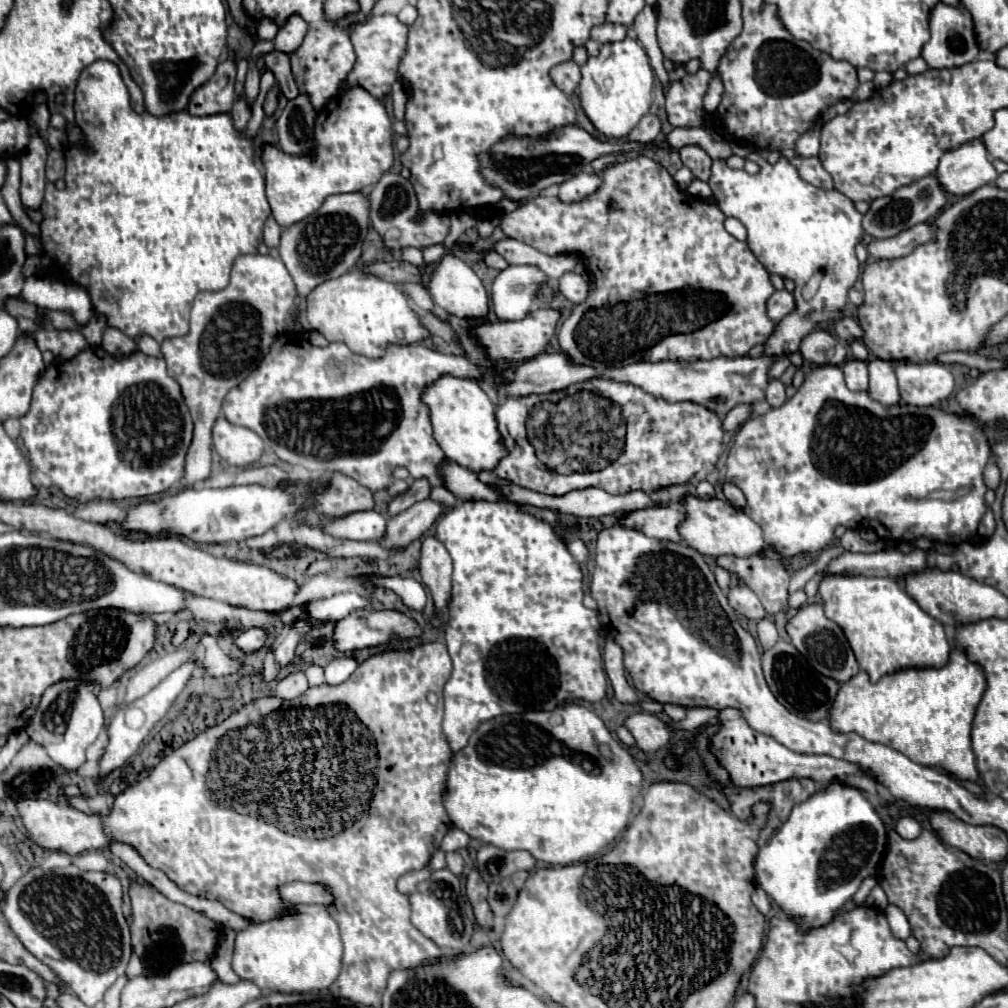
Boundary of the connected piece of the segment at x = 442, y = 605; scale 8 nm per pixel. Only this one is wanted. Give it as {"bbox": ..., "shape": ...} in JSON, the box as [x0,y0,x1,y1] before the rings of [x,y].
{"bbox":[420,539,452,613],"shape":[[[424,539],[420,551],[420,575],[428,585],[436,607],[444,613],[450,599],[450,575],[452,575],[452,559],[446,547],[438,539]]]}

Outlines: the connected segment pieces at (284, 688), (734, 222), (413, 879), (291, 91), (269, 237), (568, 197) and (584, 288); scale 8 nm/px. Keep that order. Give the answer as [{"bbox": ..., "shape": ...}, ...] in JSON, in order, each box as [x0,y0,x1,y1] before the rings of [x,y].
[{"bbox":[276,673,308,699],"shape":[[[294,673],[276,685],[276,697],[294,699],[294,697],[300,697],[306,689],[308,689],[308,683],[306,683],[304,673]]]},{"bbox":[724,217,747,241],"shape":[[[732,217],[726,218],[726,220],[724,221],[724,227],[726,231],[728,231],[735,238],[741,241],[746,241],[747,231],[738,219]]]},{"bbox":[398,867,430,895],"shape":[[[424,867],[424,869],[420,869],[420,871],[410,871],[410,873],[406,873],[406,875],[402,875],[402,877],[398,879],[398,891],[404,893],[404,895],[410,895],[410,893],[416,891],[416,885],[418,885],[420,881],[428,879],[428,877],[430,877],[430,869],[428,869],[428,867]]]},{"bbox":[264,51,300,99],"shape":[[[270,51],[270,53],[264,53],[264,63],[266,67],[274,73],[282,93],[286,99],[296,99],[296,95],[300,95],[298,87],[296,87],[296,81],[292,77],[292,71],[290,71],[290,59],[288,55],[280,55],[280,51]]]},{"bbox":[264,217,282,247],"shape":[[[270,217],[264,225],[264,243],[266,243],[266,247],[278,247],[280,245],[280,233],[282,233],[282,227]]]},{"bbox":[558,173,602,203],"shape":[[[584,173],[574,175],[572,179],[558,185],[558,199],[564,199],[564,203],[578,203],[580,199],[588,199],[588,195],[596,193],[600,189],[602,177],[598,173]]]},{"bbox":[558,273,590,305],"shape":[[[564,273],[560,279],[558,279],[558,287],[560,287],[560,293],[572,301],[574,305],[578,303],[584,303],[588,293],[590,293],[590,285],[584,277],[576,275],[576,273]]]}]

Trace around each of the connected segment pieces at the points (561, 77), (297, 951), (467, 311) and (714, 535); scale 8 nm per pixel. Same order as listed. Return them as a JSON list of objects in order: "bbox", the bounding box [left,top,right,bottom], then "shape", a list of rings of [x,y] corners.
[{"bbox":[552,61,580,95],"shape":[[[574,61],[562,63],[562,65],[552,69],[552,81],[566,95],[574,95],[578,91],[578,85],[580,85],[580,67]]]},{"bbox":[232,905,342,993],"shape":[[[296,905],[294,911],[288,911],[280,919],[266,923],[250,923],[248,929],[240,931],[236,937],[236,949],[232,959],[232,969],[240,979],[252,979],[260,989],[272,989],[278,993],[292,991],[314,991],[326,989],[334,983],[340,973],[342,959],[342,941],[338,935],[336,921],[328,915],[324,905]]]},{"bbox":[428,255,488,319],"shape":[[[446,255],[438,269],[434,271],[430,283],[428,283],[428,291],[434,299],[434,303],[444,309],[448,315],[460,317],[460,319],[486,319],[488,315],[488,293],[482,285],[482,281],[476,277],[476,273],[458,257],[454,255]]]},{"bbox":[680,497,766,557],"shape":[[[686,497],[684,499],[684,509],[686,509],[686,521],[680,525],[680,533],[684,541],[700,551],[702,555],[736,555],[736,557],[750,557],[762,553],[766,549],[764,535],[760,527],[742,511],[732,507],[728,501],[722,499],[696,499],[696,497]]]}]

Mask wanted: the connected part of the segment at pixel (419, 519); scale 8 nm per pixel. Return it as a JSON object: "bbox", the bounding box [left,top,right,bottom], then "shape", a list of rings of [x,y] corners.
{"bbox":[380,499,444,549],"shape":[[[424,499],[420,503],[414,503],[410,509],[400,513],[394,519],[388,519],[388,535],[380,543],[384,543],[388,549],[404,549],[408,547],[414,539],[422,537],[432,523],[438,519],[442,513],[444,505]]]}

